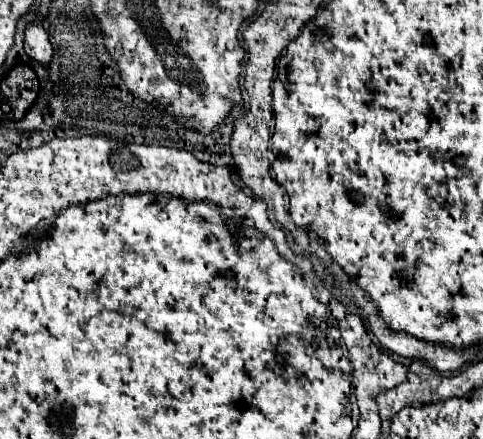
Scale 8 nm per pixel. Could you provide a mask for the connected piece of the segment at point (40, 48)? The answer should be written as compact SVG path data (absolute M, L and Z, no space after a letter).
M32 24L32 26L26 28L24 50L34 62L38 62L42 66L48 66L52 62L52 56L54 56L54 48L52 48L52 44L48 40L48 34L38 24Z

